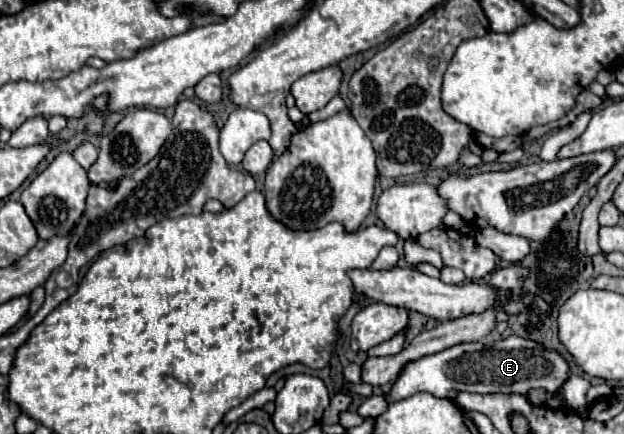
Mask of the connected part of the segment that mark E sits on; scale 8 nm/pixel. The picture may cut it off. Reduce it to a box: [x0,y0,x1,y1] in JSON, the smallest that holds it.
[386,335,570,401]

